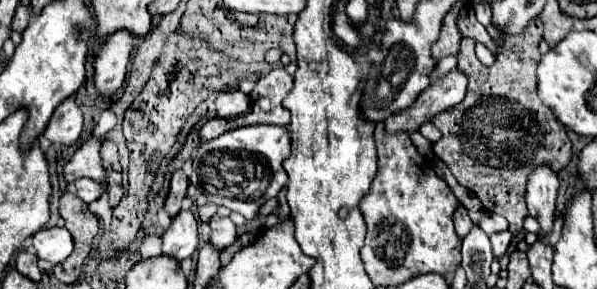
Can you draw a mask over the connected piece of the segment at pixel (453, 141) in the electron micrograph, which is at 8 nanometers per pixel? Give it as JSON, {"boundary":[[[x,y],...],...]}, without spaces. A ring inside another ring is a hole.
{"boundary":[[[539,18],[523,30],[523,34],[503,34],[501,32],[501,44],[497,46],[497,58],[493,66],[483,66],[475,56],[475,42],[461,40],[459,48],[459,64],[457,68],[469,78],[467,94],[459,106],[453,106],[451,110],[443,110],[431,118],[431,124],[435,124],[443,138],[433,144],[433,152],[447,164],[447,168],[453,172],[457,182],[471,190],[487,212],[501,214],[509,220],[509,232],[519,234],[523,228],[523,220],[529,214],[525,206],[525,186],[529,174],[537,166],[551,166],[555,172],[559,172],[563,166],[571,160],[571,142],[567,138],[565,126],[555,118],[553,110],[547,108],[539,96],[537,96],[537,64],[541,60],[539,54],[539,42],[543,38],[543,24]]]}

